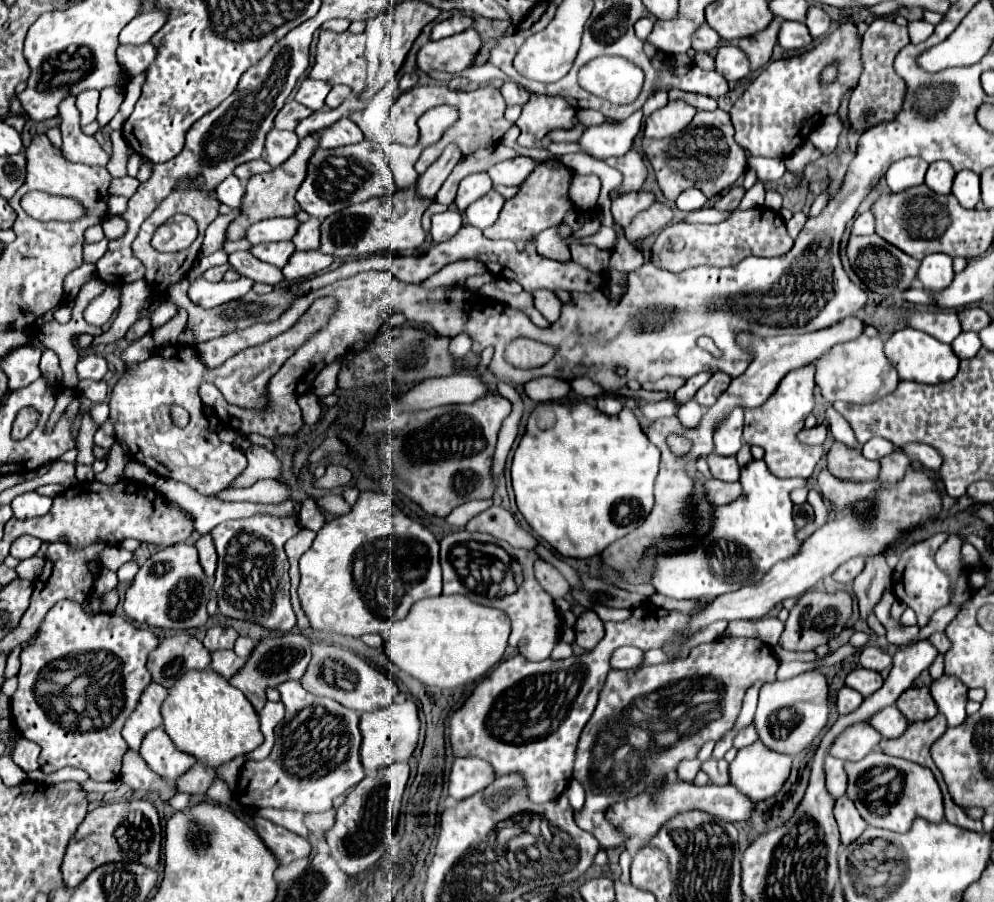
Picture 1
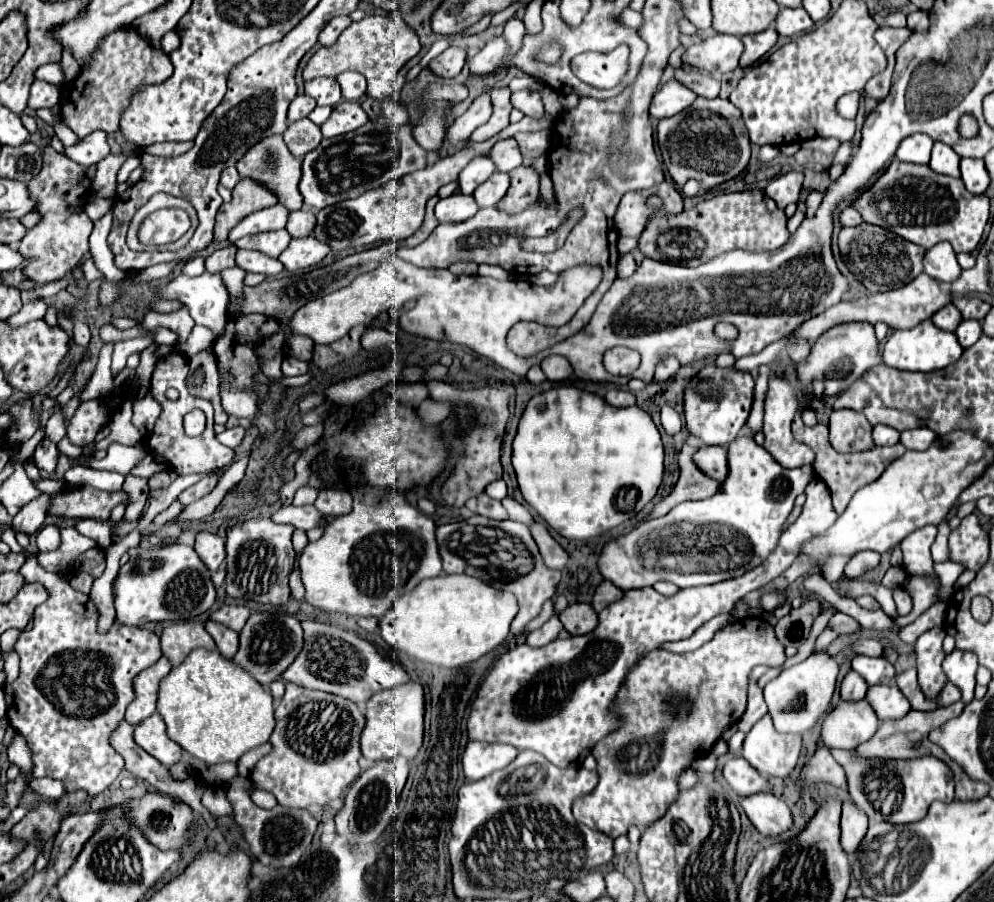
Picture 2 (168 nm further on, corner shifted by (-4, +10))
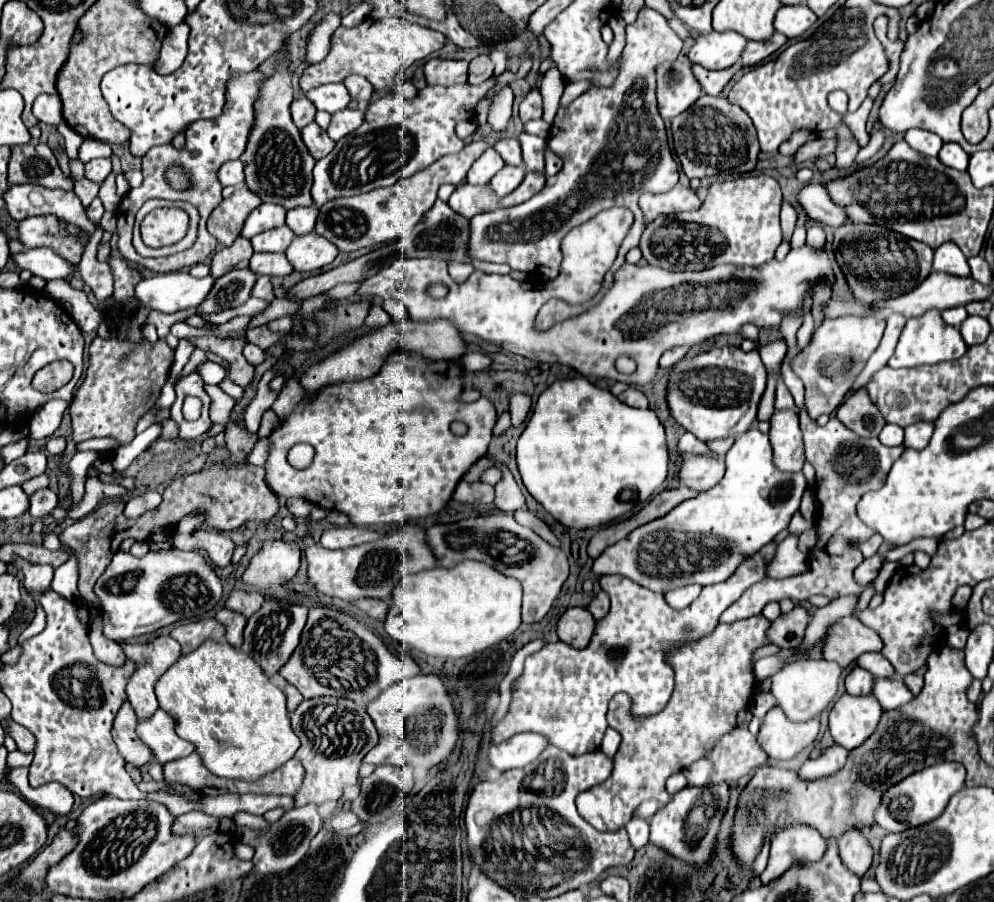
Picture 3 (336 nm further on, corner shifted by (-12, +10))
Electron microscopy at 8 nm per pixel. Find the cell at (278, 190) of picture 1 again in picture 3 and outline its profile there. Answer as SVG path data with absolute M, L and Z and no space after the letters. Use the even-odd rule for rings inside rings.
M246 186L236 188L230 198L224 198L218 208L210 214L208 220L208 232L224 246L230 246L238 236L244 226L246 216L258 208L262 200L250 192Z

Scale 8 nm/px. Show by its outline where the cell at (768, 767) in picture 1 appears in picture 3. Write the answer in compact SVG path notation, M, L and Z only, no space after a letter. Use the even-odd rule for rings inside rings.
M772 708L762 720L758 732L758 744L762 750L776 760L790 760L804 748L812 746L820 730L820 718L806 722L792 722L786 718L782 708Z

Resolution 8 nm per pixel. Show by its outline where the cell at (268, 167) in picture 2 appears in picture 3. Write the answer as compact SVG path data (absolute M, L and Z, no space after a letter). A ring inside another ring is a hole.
M282 56L270 78L264 80L260 88L260 96L256 100L256 120L254 128L248 136L246 152L242 154L246 186L262 198L262 202L280 204L286 210L296 206L310 206L312 204L312 168L316 160L310 156L306 144L302 142L300 130L290 118L290 104L292 104L292 84L290 84L290 60Z

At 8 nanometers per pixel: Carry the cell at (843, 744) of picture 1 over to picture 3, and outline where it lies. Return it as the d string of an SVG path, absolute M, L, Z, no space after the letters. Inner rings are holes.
M844 694L830 710L830 734L836 744L854 750L874 732L880 716L882 706L872 694L858 698Z

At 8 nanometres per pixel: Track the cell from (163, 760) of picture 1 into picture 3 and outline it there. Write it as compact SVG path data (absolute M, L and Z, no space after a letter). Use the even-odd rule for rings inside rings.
M160 708L150 718L138 722L136 734L152 750L154 758L160 764L176 758L184 758L190 752L194 752L194 746L188 740L182 740L176 736L174 720Z

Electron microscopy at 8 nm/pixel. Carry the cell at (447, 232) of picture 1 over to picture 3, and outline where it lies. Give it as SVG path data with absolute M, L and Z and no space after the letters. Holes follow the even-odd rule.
M468 182L460 184L448 200L450 208L454 208L458 214L462 214L466 218L494 210L496 202L498 202L498 198L494 196L494 190L488 184L472 186Z

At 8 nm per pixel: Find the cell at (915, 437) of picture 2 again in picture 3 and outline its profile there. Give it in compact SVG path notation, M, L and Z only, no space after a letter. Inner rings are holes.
M916 422L904 428L906 438L904 438L904 446L906 448L914 448L914 450L922 450L926 448L926 444L932 438L934 432L934 422Z

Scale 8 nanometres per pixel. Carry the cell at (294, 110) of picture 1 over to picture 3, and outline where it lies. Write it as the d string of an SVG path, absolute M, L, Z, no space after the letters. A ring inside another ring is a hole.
M300 98L300 100L294 100L292 106L292 120L294 124L302 130L304 126L308 126L310 122L314 122L314 114L316 114L316 106L308 100L308 98Z

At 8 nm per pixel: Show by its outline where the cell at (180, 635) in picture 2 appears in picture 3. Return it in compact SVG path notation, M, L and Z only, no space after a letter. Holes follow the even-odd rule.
M204 618L198 622L176 626L170 632L170 636L182 646L182 654L188 654L188 652L196 650L208 638L220 642L224 638L224 628L214 618Z

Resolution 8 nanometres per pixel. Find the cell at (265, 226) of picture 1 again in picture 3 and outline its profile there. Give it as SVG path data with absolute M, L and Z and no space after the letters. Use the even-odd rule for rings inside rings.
M260 204L246 218L246 224L242 228L242 236L252 238L264 230L278 228L284 224L284 216L286 216L286 208L282 208L278 204Z

